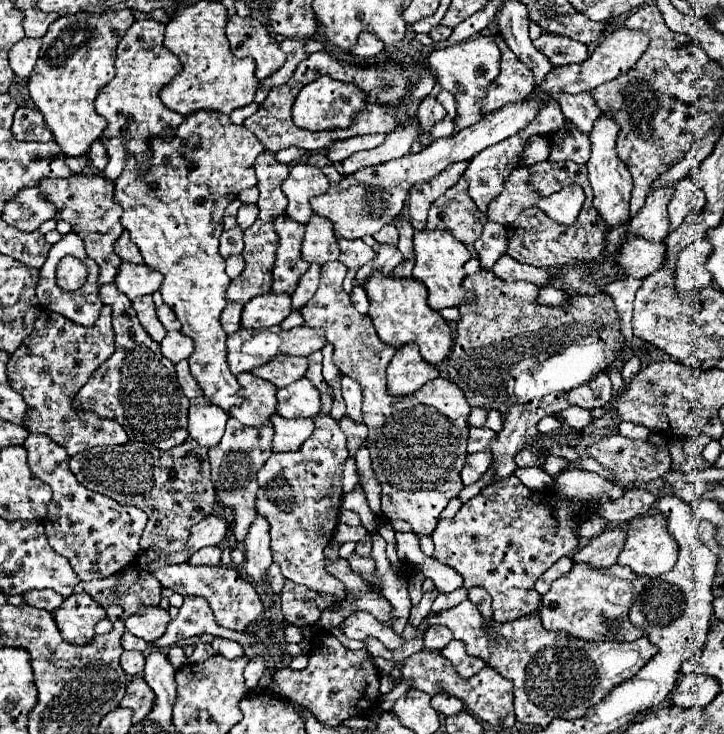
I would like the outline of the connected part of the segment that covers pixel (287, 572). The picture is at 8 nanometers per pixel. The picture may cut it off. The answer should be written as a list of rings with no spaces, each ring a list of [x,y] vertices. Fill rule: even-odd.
[[[317,415],[315,431],[311,437],[297,449],[295,453],[273,453],[265,467],[261,467],[257,475],[259,491],[257,491],[257,513],[265,515],[271,525],[271,553],[273,561],[281,565],[281,573],[293,583],[305,585],[319,593],[329,593],[335,599],[345,599],[345,585],[325,571],[325,555],[323,549],[331,543],[333,531],[337,525],[337,509],[341,509],[341,471],[343,461],[349,455],[345,447],[345,435],[339,429],[337,421],[331,415]]]

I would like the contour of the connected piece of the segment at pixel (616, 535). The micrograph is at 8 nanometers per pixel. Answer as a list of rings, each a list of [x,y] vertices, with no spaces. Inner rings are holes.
[[[607,529],[599,537],[591,539],[585,547],[581,547],[575,555],[575,563],[585,563],[593,569],[611,567],[617,563],[617,555],[623,551],[625,545],[625,531],[621,529]]]

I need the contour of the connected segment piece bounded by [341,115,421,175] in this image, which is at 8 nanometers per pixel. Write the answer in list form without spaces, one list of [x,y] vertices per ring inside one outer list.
[[[417,115],[411,117],[407,121],[407,125],[399,125],[393,133],[389,133],[387,141],[375,149],[369,149],[369,151],[359,151],[359,153],[353,153],[351,157],[347,157],[345,161],[341,161],[341,169],[347,173],[353,173],[361,167],[367,167],[367,165],[377,165],[381,161],[391,161],[391,159],[399,159],[403,155],[409,153],[417,133],[419,133],[419,119]]]

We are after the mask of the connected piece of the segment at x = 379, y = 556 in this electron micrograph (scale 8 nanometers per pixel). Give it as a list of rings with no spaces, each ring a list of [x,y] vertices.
[[[373,531],[371,541],[373,541],[371,557],[375,559],[375,565],[377,565],[375,573],[383,581],[381,583],[381,593],[383,593],[383,597],[387,597],[391,601],[393,613],[397,617],[397,621],[393,623],[393,629],[397,629],[397,633],[401,633],[407,619],[409,619],[409,611],[411,611],[411,599],[409,599],[409,593],[407,593],[407,581],[399,579],[393,573],[393,569],[389,565],[389,559],[385,555],[385,545],[387,545],[385,539],[377,531]]]

